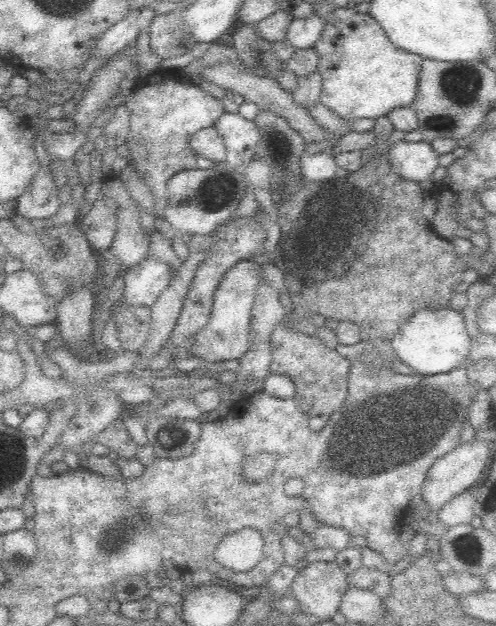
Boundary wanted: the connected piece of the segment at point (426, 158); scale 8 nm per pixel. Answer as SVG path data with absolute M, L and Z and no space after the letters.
M427 141L397 142L388 149L388 162L393 173L407 181L431 180L438 161L439 156Z

